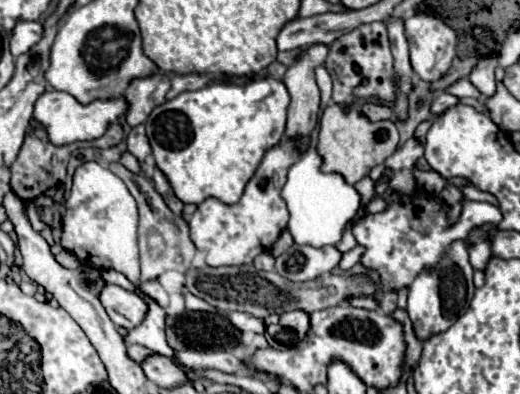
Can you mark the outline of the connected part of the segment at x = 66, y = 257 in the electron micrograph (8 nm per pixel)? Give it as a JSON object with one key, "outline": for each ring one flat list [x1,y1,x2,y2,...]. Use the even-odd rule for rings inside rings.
{"outline":[[66,250,57,254,55,259,59,262,59,264,67,269,76,269,80,265,79,260,77,260,71,252,67,252]]}

